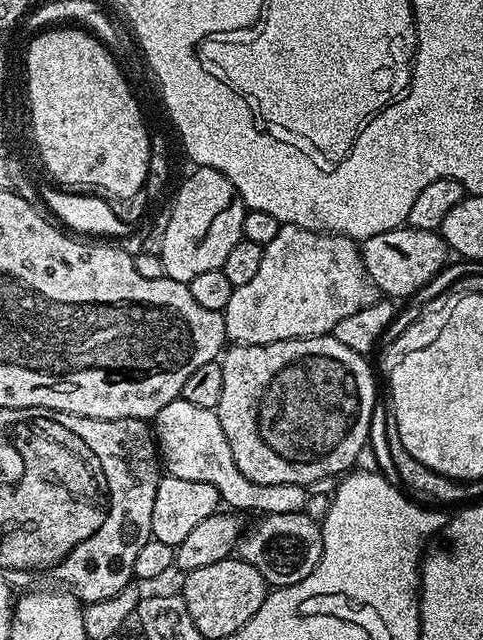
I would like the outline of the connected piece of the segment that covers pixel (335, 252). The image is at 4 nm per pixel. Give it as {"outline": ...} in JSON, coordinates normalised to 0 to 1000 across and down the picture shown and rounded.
{"outline":[[[584,350],[569,363],[569,375],[545,386],[545,406],[536,420],[511,444],[484,447],[478,470],[462,486],[466,527],[495,541],[551,541],[605,528],[652,528],[679,523],[727,488],[760,481],[783,470],[785,455],[756,428],[747,392],[733,373],[712,366],[663,366],[636,356]]]}

